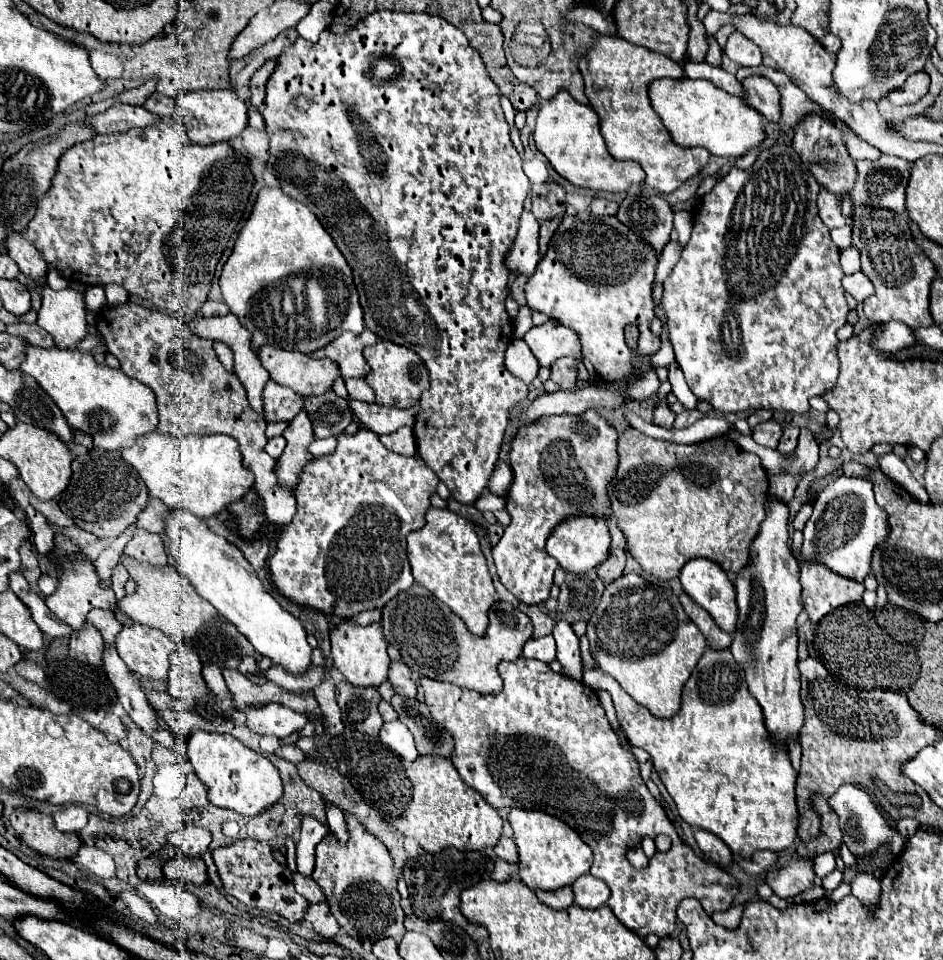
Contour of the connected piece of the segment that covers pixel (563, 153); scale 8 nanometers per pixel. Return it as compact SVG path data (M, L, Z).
M561 90L551 100L543 100L539 106L539 116L535 124L535 144L537 150L551 162L551 166L571 184L605 190L605 192L623 192L631 184L643 182L643 170L637 162L615 160L599 134L599 116L591 106L579 104L571 98L567 90Z

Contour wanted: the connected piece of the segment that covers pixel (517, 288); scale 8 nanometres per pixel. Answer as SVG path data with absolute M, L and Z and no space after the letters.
M517 278L517 280L511 284L511 298L513 298L519 306L525 306L525 304L527 304L527 302L525 302L525 296L523 296L523 286L525 286L525 282L527 282L527 280Z

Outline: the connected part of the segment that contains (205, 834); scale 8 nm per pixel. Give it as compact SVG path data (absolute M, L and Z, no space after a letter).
M187 826L187 828L181 828L177 832L173 832L169 836L169 842L181 850L185 856L201 856L207 848L209 848L209 842L211 842L211 834L209 830L205 828L197 828L197 826Z

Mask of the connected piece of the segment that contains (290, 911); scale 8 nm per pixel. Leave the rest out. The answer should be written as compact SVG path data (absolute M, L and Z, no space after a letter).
M251 838L239 840L231 846L213 850L213 860L223 882L223 890L235 896L241 904L263 912L277 912L289 922L301 922L305 918L309 902L295 892L293 872L275 860L273 850L267 844Z

